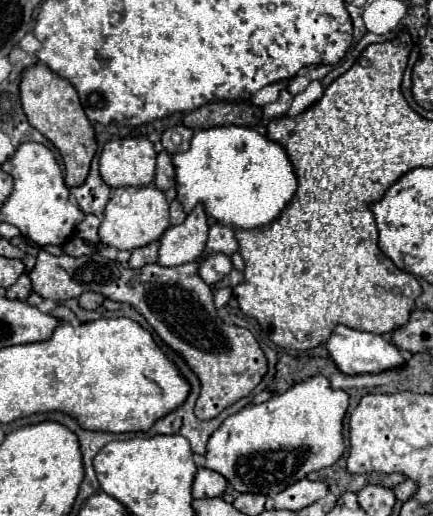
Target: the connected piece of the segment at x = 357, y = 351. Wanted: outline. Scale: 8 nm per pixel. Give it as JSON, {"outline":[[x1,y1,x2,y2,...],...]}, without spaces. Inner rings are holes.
{"outline":[[337,324,331,332,331,336,325,340,325,348,331,356,331,360,335,362,335,366,343,372,343,374,365,374,365,372,383,372,389,368,397,368,399,364,405,362,403,354,391,344,387,342,383,336,379,334,371,334,371,332,361,332,361,330,353,330,349,326]]}

